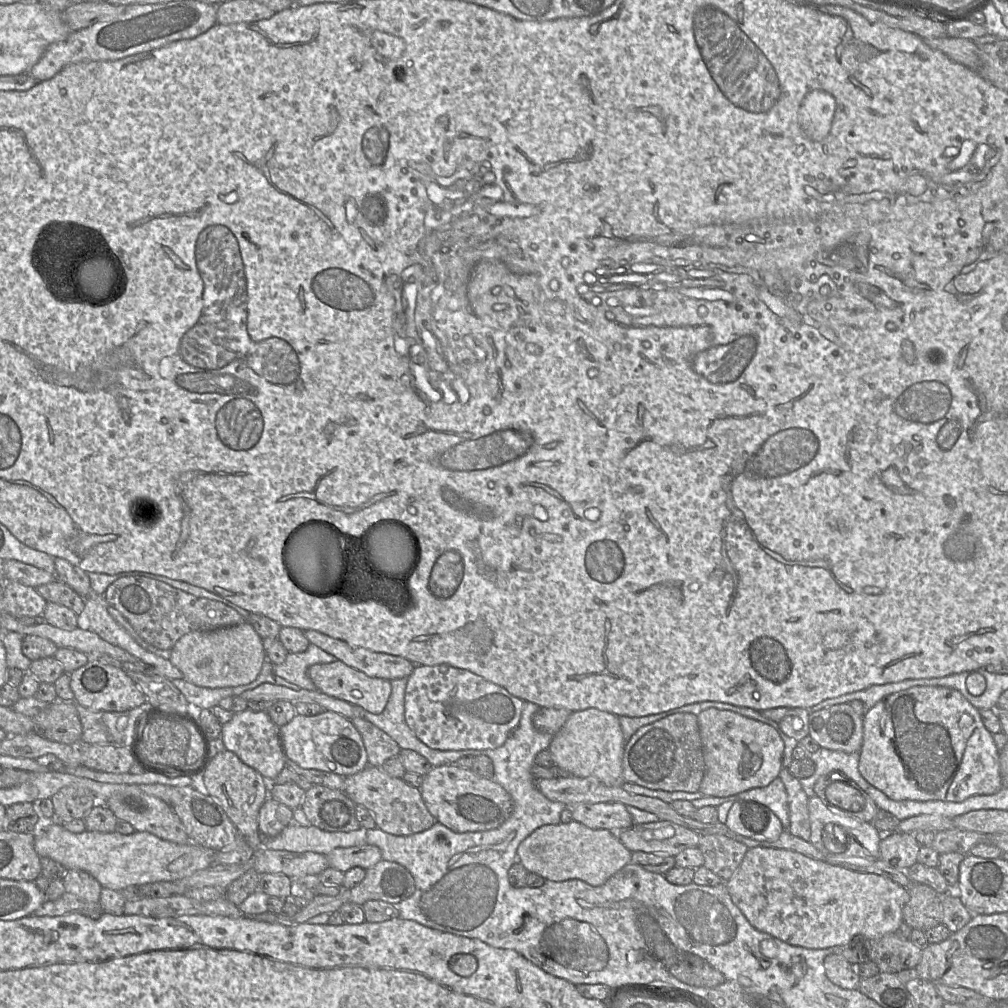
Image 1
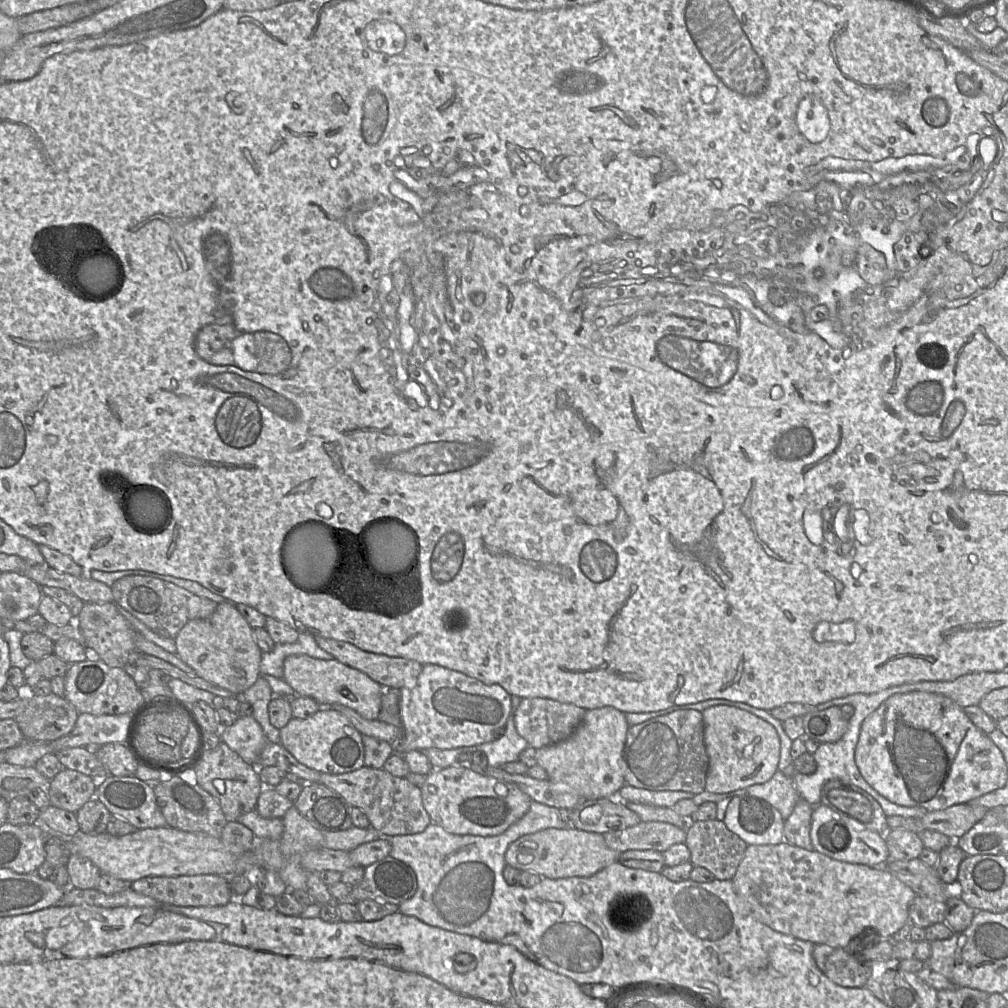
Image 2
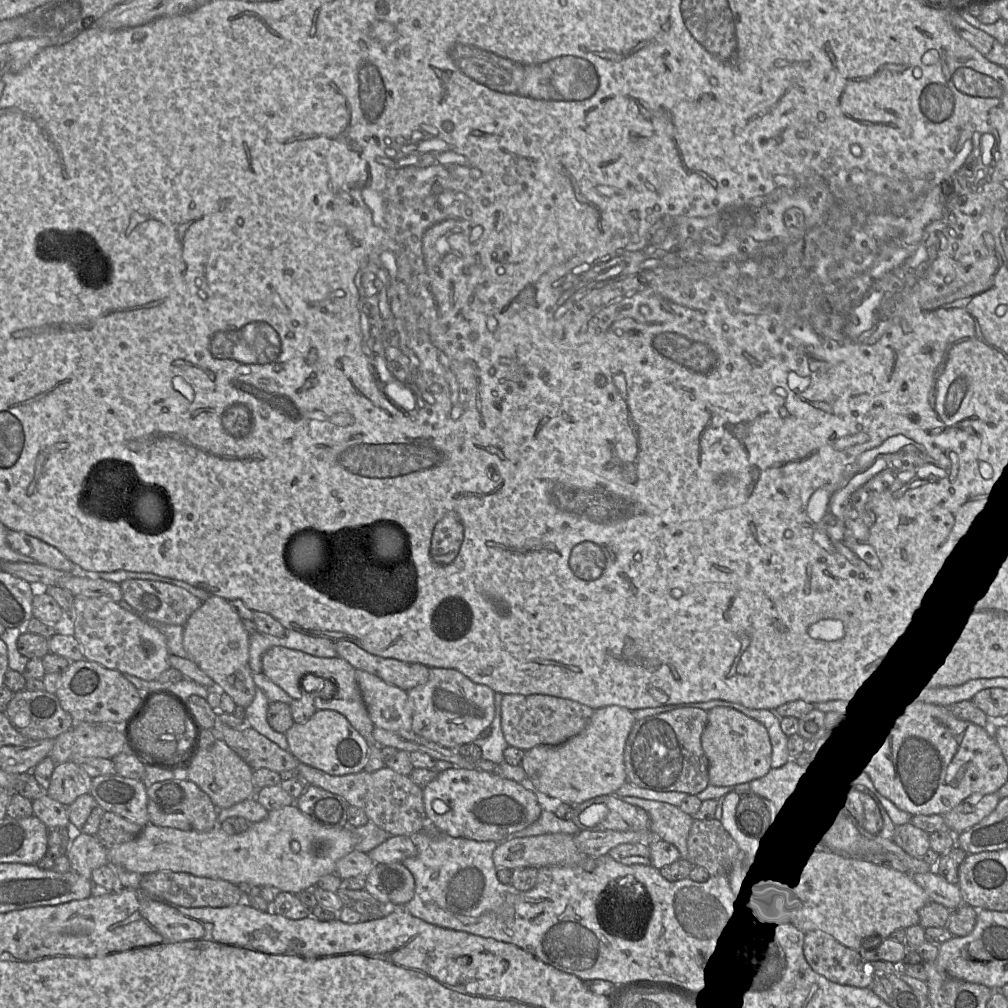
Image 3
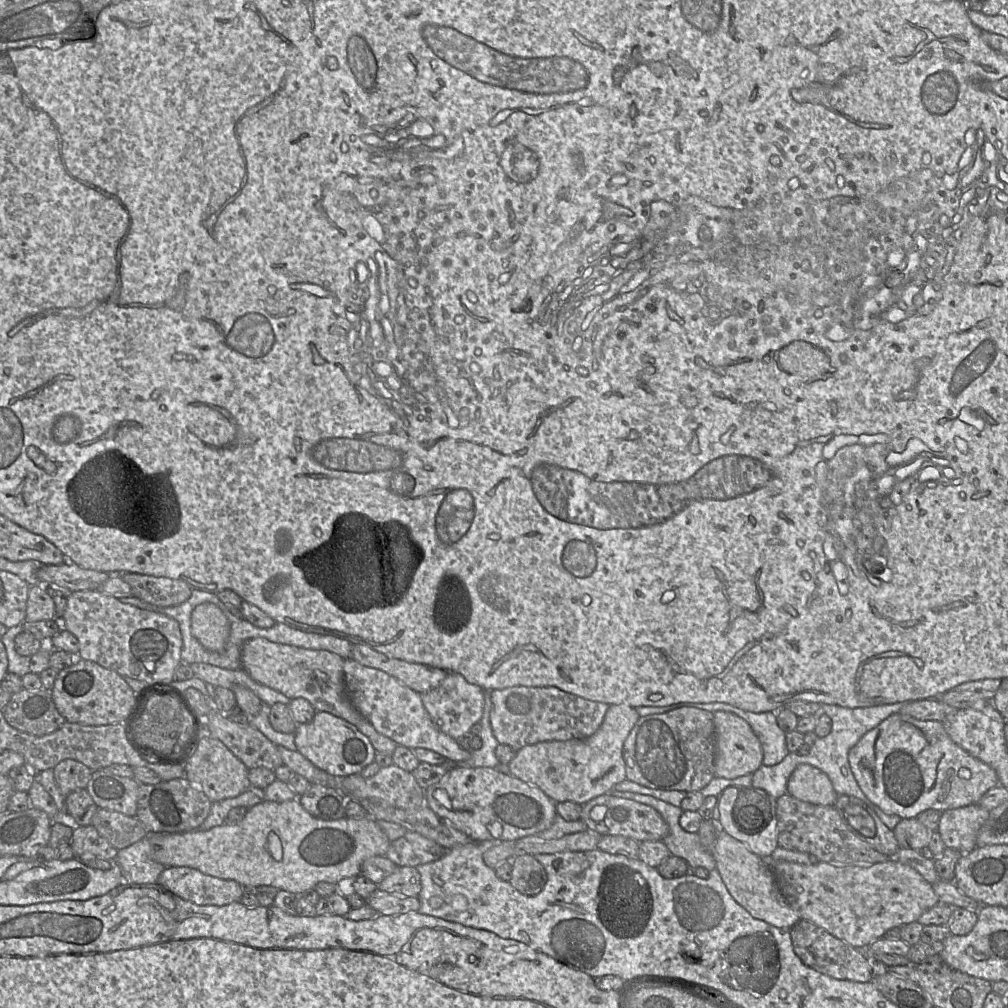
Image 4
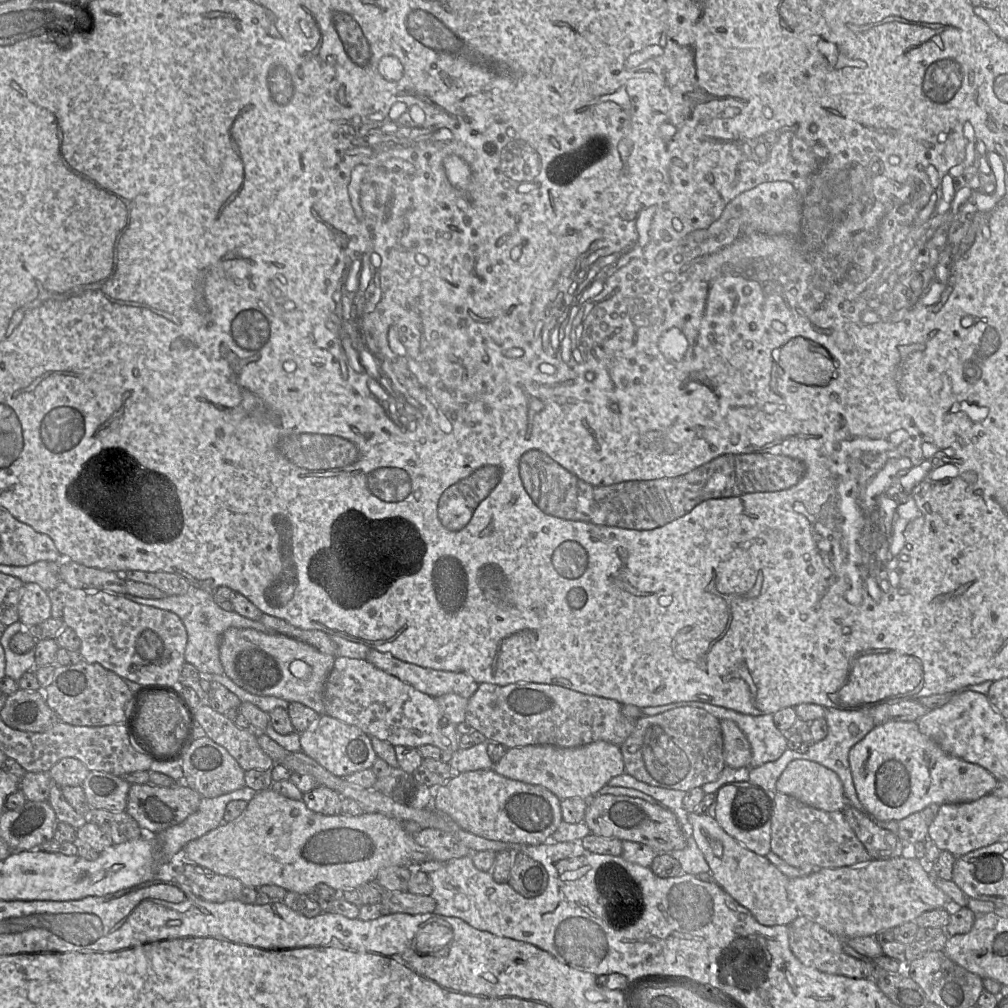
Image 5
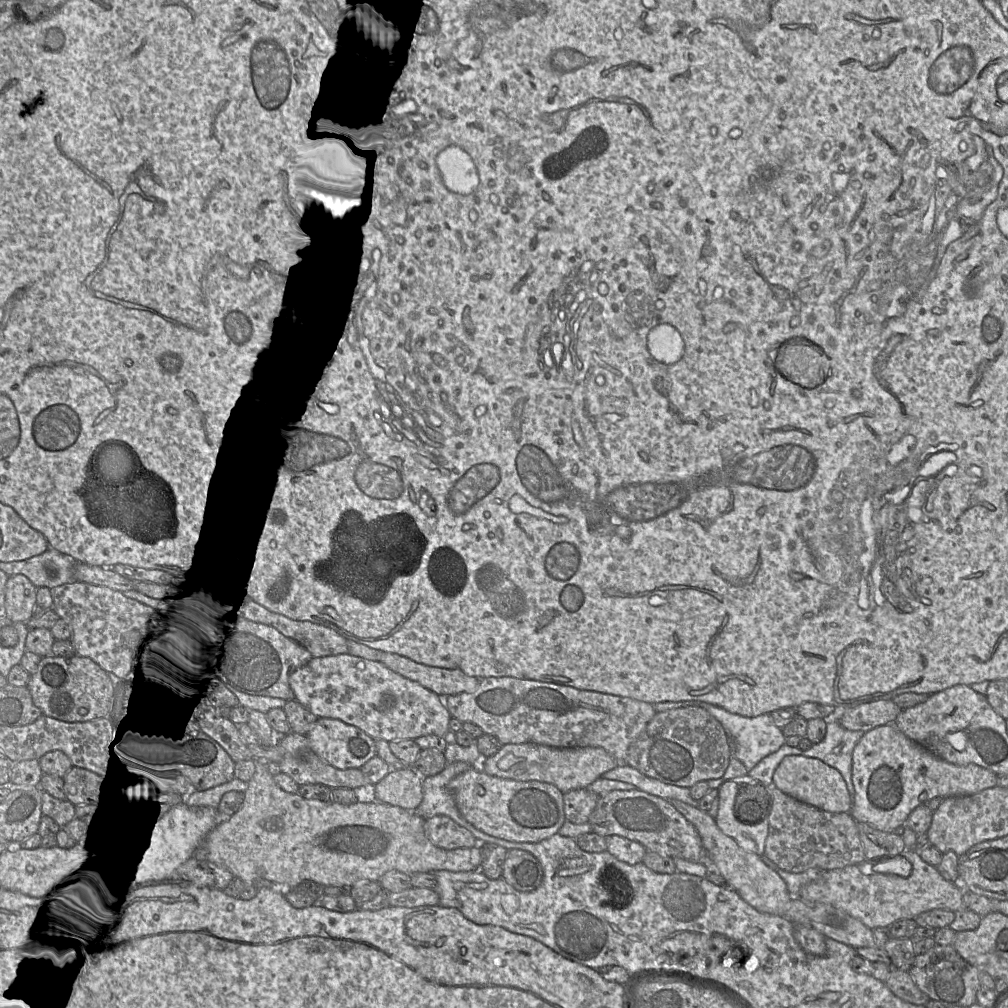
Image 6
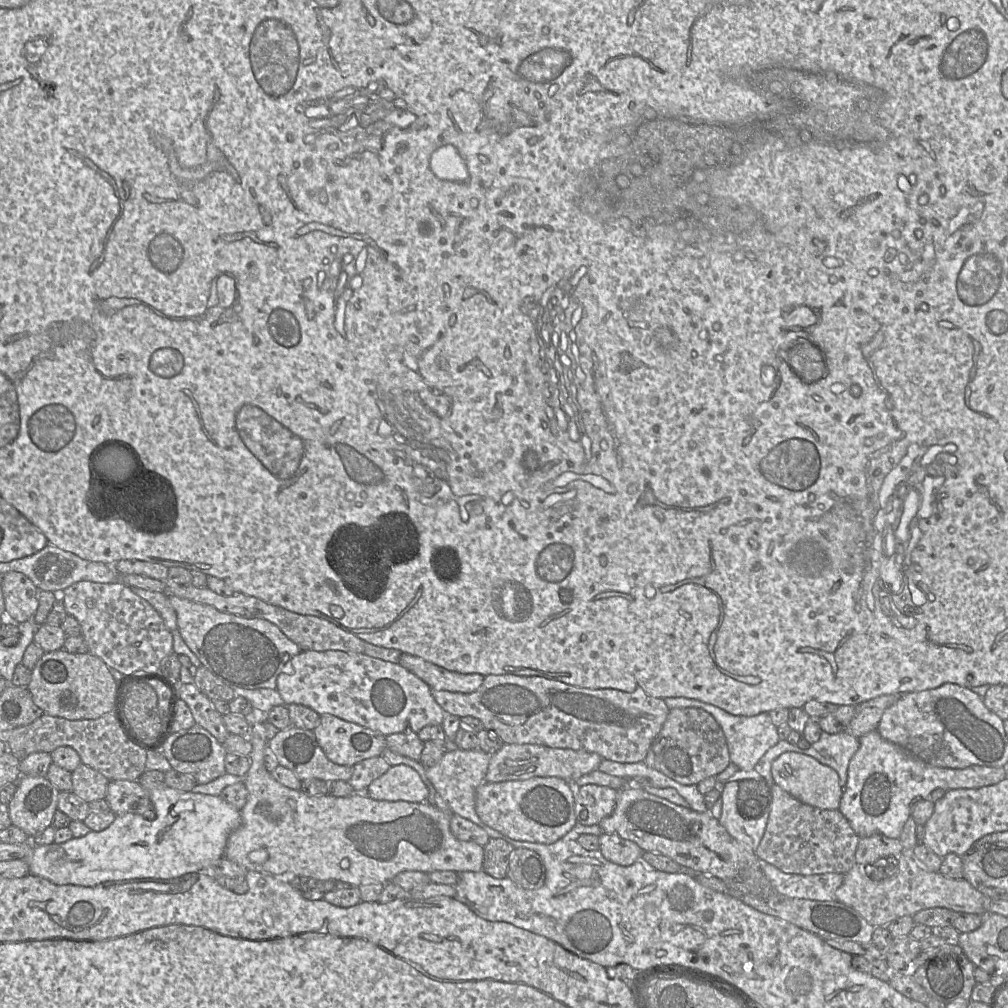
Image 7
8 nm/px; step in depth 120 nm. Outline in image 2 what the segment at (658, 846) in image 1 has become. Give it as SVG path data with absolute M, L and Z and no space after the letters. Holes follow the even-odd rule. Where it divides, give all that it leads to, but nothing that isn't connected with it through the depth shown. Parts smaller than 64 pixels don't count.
M649 821L603 833L606 845L622 853L627 850L666 851L673 844L685 843L686 830L673 824Z

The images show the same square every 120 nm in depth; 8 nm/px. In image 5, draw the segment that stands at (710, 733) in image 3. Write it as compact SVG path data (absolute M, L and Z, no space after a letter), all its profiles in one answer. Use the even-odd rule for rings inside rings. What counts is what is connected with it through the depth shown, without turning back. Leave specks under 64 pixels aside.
M721 720L723 757L726 766L734 769L748 767L751 762L751 746L745 734L731 720Z

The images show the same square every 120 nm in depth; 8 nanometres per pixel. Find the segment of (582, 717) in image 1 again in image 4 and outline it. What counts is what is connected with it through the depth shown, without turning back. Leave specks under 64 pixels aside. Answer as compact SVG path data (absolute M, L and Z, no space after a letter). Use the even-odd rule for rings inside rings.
M627 704L610 705L600 728L590 737L526 745L517 750L515 757L506 765L507 773L538 787L555 803L571 801L583 805L593 798L614 790L615 784L626 779L623 746L639 717L636 708Z

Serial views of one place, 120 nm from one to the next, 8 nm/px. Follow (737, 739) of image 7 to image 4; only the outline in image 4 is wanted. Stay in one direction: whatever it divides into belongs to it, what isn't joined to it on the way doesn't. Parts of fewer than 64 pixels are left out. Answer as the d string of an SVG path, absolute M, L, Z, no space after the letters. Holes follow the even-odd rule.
M678 702L658 707L636 707L636 710L640 716L647 716L650 714L662 714L680 707L695 707L711 711L712 713L726 711L745 720L761 743L763 751L762 764L764 766L773 766L780 763L789 753L785 742L786 733L777 724L776 712L753 713L720 702Z

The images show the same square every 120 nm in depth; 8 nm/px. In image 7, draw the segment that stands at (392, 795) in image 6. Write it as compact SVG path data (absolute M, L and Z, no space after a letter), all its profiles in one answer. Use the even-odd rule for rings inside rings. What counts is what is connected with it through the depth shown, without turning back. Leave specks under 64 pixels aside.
M399 764L391 766L372 781L366 788L366 794L374 800L422 803L427 801L429 790L417 771Z

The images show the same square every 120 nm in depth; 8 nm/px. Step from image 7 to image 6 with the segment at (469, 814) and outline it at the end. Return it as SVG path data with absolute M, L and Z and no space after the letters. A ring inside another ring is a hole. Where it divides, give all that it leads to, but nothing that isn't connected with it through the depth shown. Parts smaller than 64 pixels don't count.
M463 761L448 763L440 773L424 778L423 800L414 812L425 820L438 815L448 816L458 825L470 831L479 843L494 844L494 839L499 838L490 836L467 822L461 816L454 796L447 787L454 777L475 767L479 765L471 765Z

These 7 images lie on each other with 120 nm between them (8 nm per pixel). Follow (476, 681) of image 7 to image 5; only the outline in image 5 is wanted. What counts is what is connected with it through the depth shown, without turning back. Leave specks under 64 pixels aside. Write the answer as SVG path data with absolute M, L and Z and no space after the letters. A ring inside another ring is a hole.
M375 649L368 650L365 660L433 698L445 694L457 694L469 699L479 686L466 673L421 667Z

